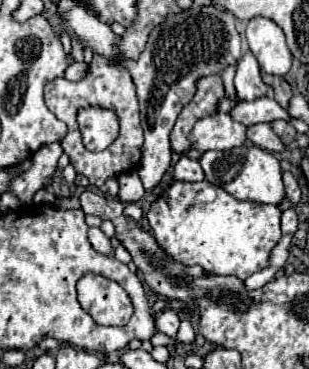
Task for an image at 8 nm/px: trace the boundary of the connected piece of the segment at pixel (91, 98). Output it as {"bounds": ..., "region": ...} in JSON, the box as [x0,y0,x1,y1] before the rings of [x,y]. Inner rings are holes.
{"bounds":[45,55,143,187],"region":[[[93,55],[93,63],[91,63],[85,79],[81,79],[77,83],[71,83],[71,81],[59,77],[59,79],[47,83],[45,103],[55,113],[57,119],[67,123],[69,131],[67,131],[65,139],[61,141],[63,151],[69,155],[75,171],[85,175],[91,181],[91,185],[101,187],[105,183],[105,179],[115,177],[123,171],[129,171],[131,167],[135,167],[139,163],[139,149],[143,145],[143,129],[141,129],[141,121],[139,121],[139,103],[137,103],[135,85],[131,81],[131,75],[123,67],[113,67],[105,57]],[[79,105],[101,105],[103,109],[111,109],[111,111],[117,113],[117,117],[119,117],[119,137],[107,149],[103,149],[99,153],[93,153],[93,151],[85,149],[85,145],[81,141],[79,125],[77,125]]]}

